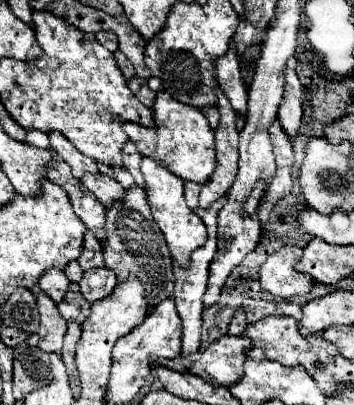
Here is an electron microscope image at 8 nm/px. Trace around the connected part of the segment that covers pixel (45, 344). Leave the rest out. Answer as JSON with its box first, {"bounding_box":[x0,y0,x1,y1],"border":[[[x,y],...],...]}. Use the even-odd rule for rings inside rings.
{"bounding_box":[38,294,66,356],"border":[[[40,294],[38,298],[38,310],[40,310],[40,344],[38,348],[42,352],[54,352],[58,356],[62,356],[62,340],[66,334],[66,320],[62,318],[62,314],[58,312],[56,304],[46,298],[46,294]]]}

